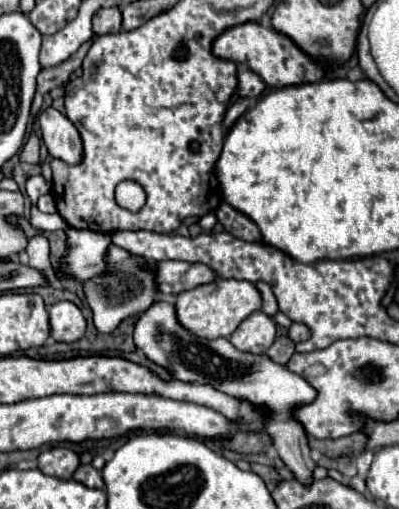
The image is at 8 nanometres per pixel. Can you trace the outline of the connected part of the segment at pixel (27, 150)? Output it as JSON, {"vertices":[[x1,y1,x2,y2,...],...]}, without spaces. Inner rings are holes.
{"vertices":[[33,133,29,141,25,143,23,151,21,151,21,161,25,161,25,163,40,163,40,147,41,139]]}

